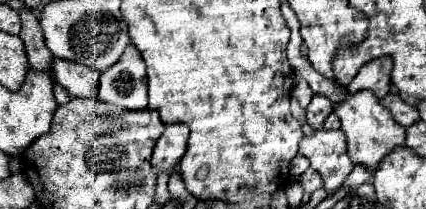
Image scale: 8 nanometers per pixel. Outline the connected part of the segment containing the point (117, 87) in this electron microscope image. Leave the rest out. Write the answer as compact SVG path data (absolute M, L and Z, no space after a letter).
M129 44L123 56L99 78L99 98L123 110L147 108L147 76L139 50Z

